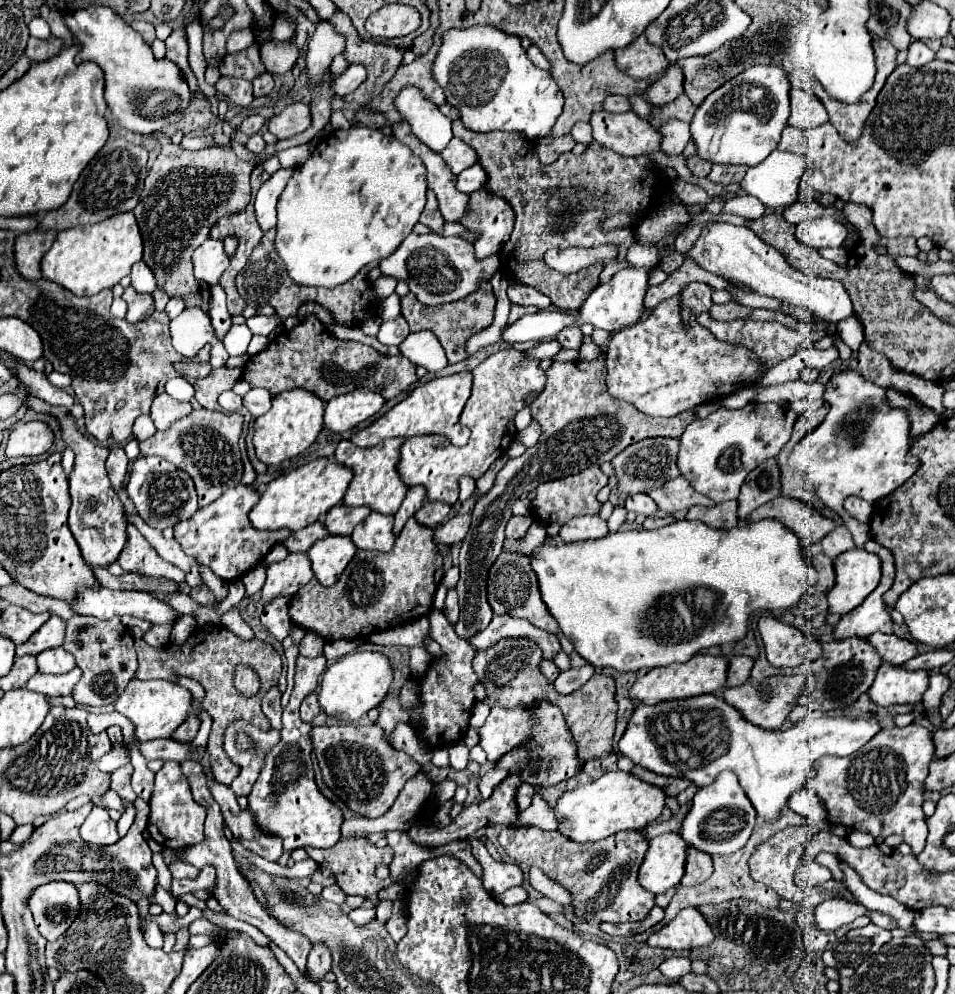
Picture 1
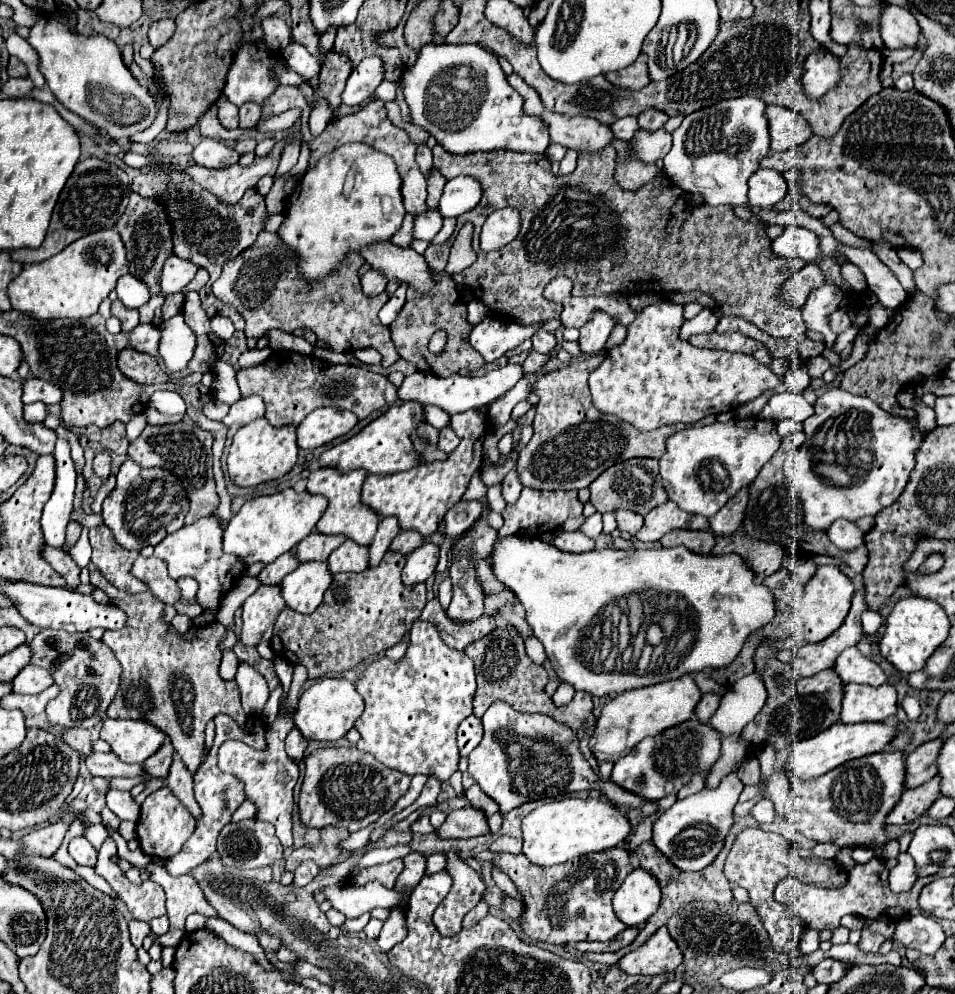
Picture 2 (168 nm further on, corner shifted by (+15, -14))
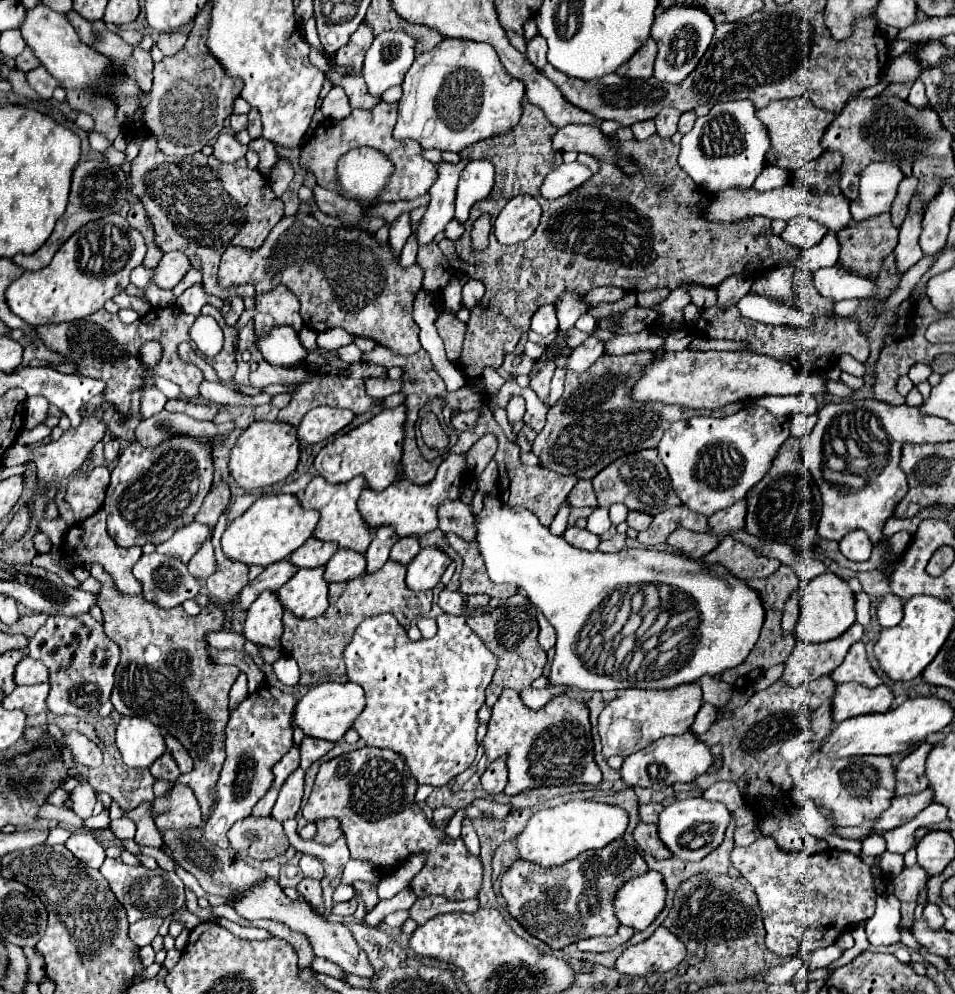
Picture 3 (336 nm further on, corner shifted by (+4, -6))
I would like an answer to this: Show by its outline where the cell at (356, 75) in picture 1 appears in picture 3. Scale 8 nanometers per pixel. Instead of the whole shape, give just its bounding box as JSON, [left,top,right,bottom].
[363,32,415,98]

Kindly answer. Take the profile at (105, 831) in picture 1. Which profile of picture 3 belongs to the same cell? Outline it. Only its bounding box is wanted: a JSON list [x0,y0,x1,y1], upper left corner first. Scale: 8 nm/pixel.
[65,834,105,868]

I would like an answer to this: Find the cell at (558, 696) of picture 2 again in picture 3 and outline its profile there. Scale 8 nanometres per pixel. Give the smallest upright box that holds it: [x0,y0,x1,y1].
[521,686,567,708]

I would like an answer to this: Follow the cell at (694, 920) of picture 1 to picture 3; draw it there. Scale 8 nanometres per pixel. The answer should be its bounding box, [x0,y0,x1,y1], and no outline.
[615,926,687,976]

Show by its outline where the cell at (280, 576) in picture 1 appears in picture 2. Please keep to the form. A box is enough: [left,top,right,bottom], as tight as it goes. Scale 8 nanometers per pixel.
[240,586,284,646]

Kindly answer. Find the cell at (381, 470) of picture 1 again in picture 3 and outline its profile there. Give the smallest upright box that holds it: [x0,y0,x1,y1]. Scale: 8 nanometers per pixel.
[301,476,373,552]

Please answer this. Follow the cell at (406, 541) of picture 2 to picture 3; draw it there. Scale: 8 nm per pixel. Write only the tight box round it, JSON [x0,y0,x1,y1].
[391,536,421,564]

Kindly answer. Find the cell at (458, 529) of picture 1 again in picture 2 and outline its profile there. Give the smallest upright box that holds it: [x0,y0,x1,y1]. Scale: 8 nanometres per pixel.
[402,544,440,586]

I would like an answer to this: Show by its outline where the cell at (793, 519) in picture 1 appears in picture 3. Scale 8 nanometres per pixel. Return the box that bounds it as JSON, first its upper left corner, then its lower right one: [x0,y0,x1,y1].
[703,536,781,580]

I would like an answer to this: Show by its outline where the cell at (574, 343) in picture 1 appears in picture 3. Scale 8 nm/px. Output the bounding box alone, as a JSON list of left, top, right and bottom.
[531,306,557,336]

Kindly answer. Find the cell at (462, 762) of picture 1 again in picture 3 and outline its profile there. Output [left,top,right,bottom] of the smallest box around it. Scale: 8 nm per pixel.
[299,856,325,880]

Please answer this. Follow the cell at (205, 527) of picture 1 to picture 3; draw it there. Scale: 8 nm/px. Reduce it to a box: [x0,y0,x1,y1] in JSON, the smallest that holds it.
[157,522,213,564]

